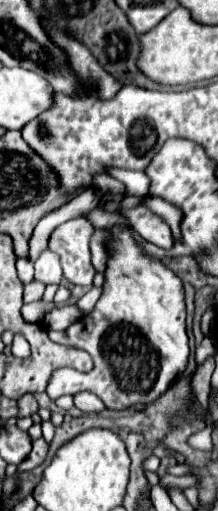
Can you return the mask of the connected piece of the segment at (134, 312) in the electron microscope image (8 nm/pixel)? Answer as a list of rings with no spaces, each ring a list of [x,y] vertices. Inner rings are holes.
[[[112,228],[112,250],[104,292],[96,308],[84,320],[62,332],[48,332],[50,340],[82,348],[94,360],[90,372],[58,368],[46,386],[46,394],[52,400],[62,394],[88,390],[110,410],[126,410],[136,404],[146,406],[156,402],[188,368],[190,346],[180,278],[162,262],[146,258],[128,228]]]

